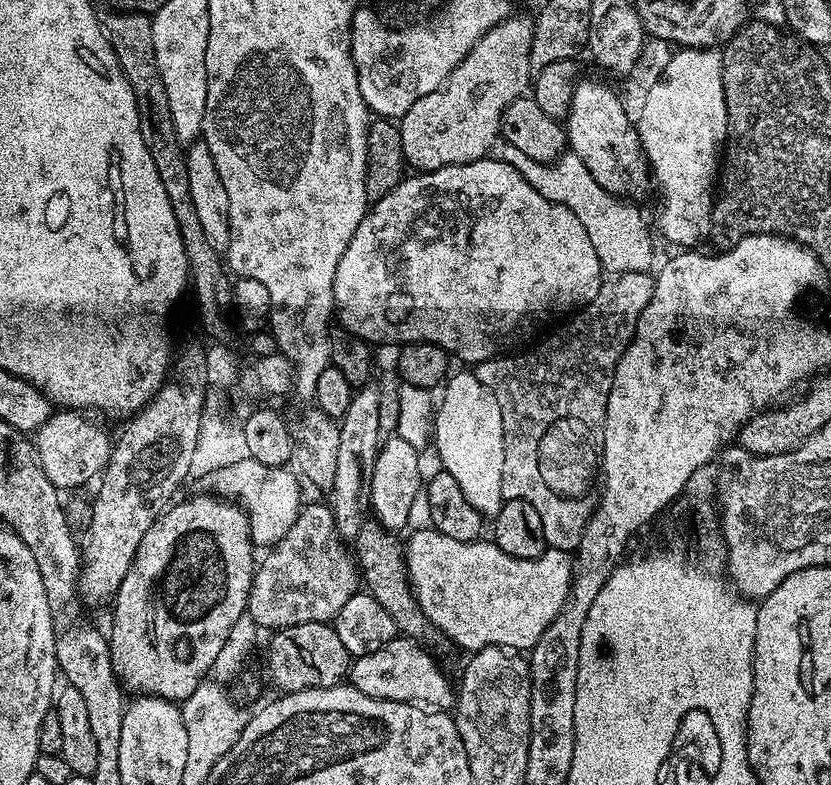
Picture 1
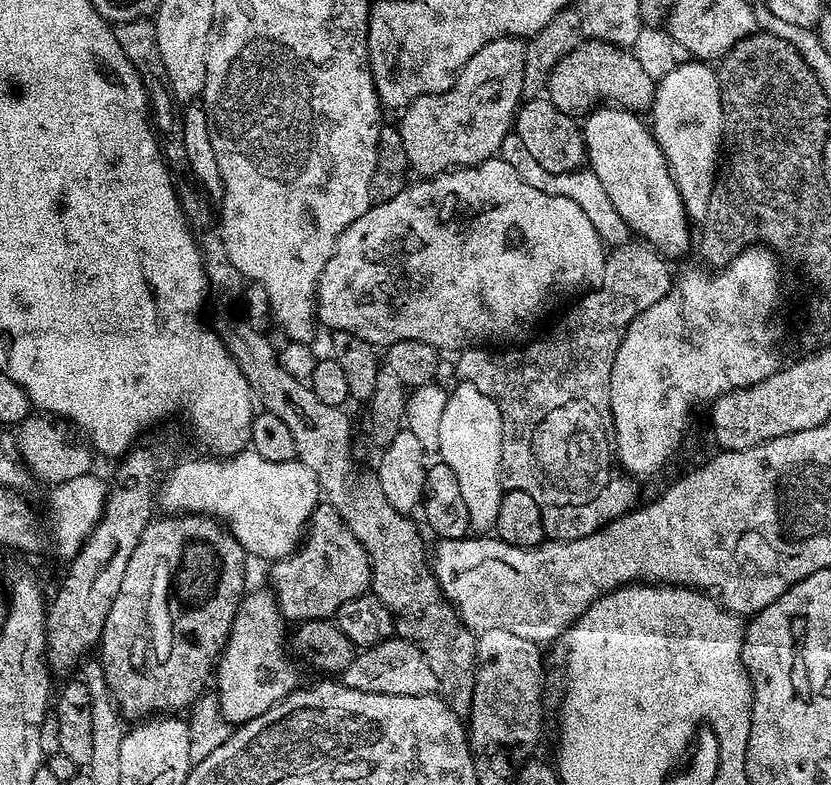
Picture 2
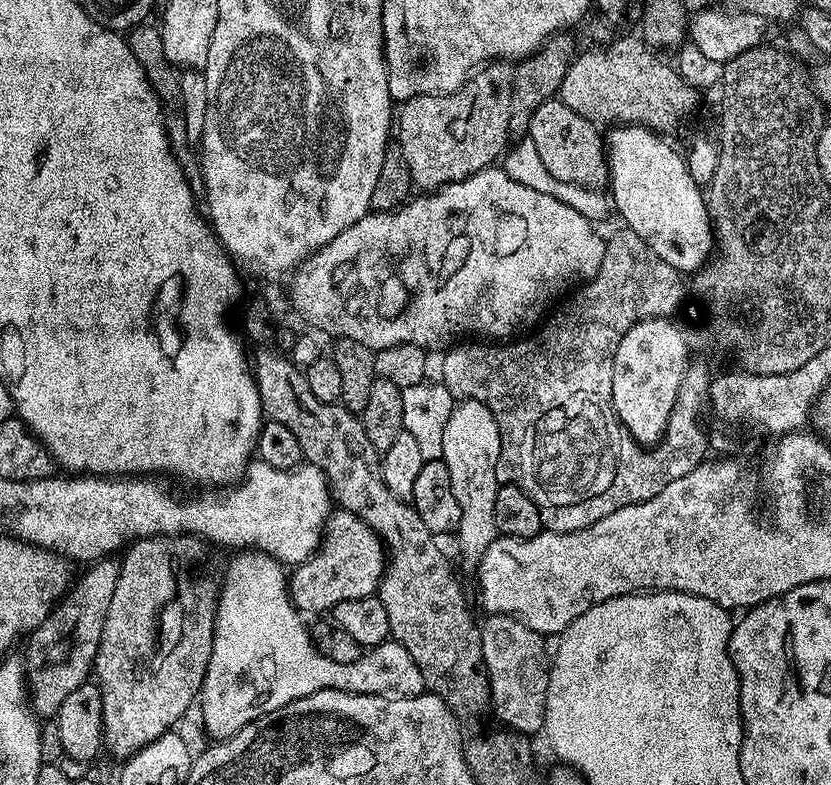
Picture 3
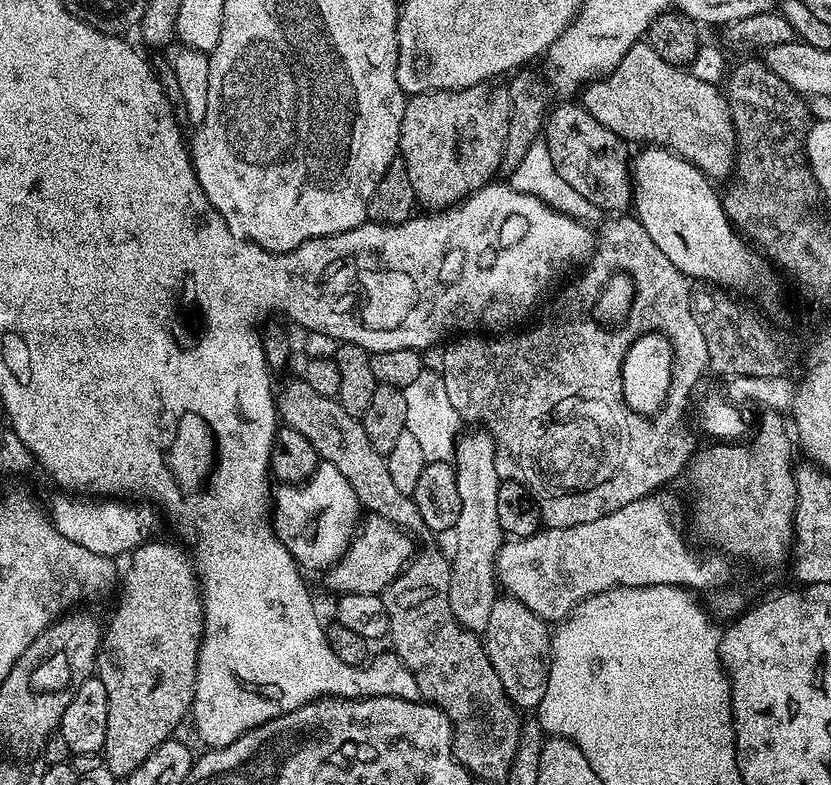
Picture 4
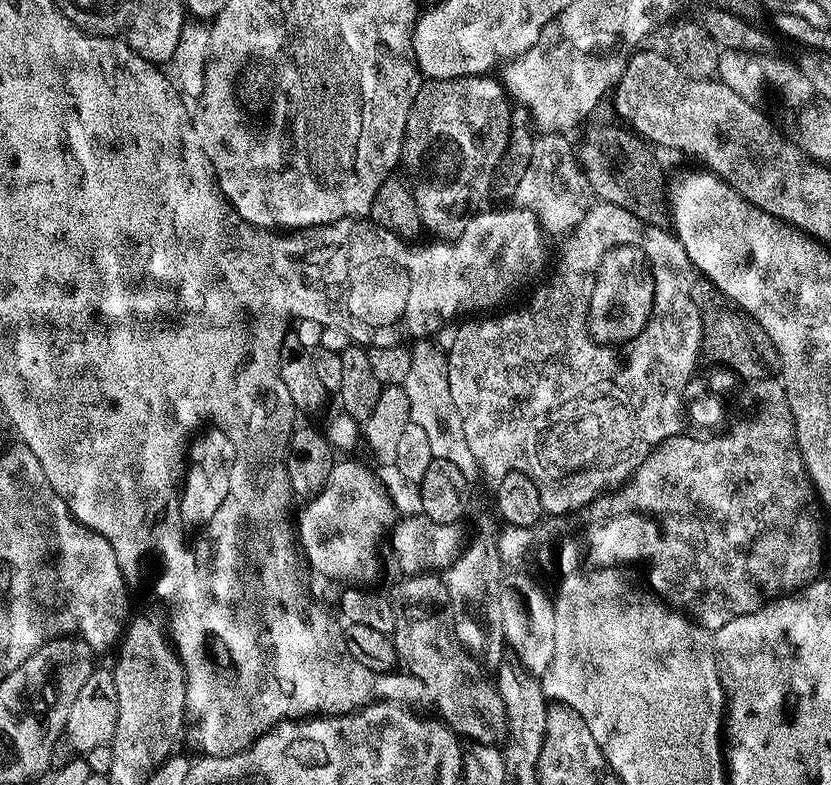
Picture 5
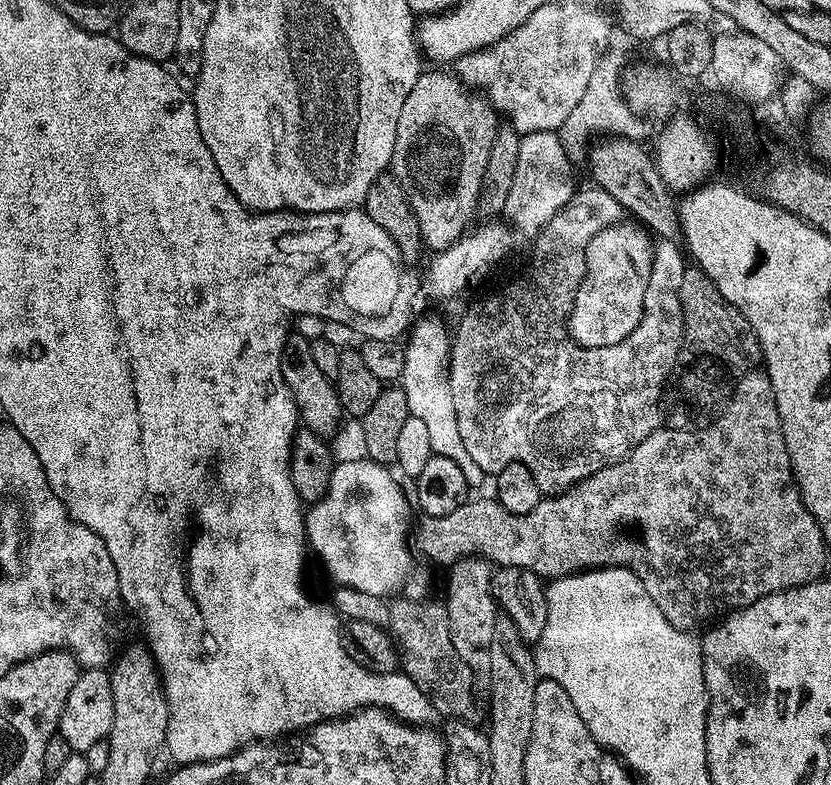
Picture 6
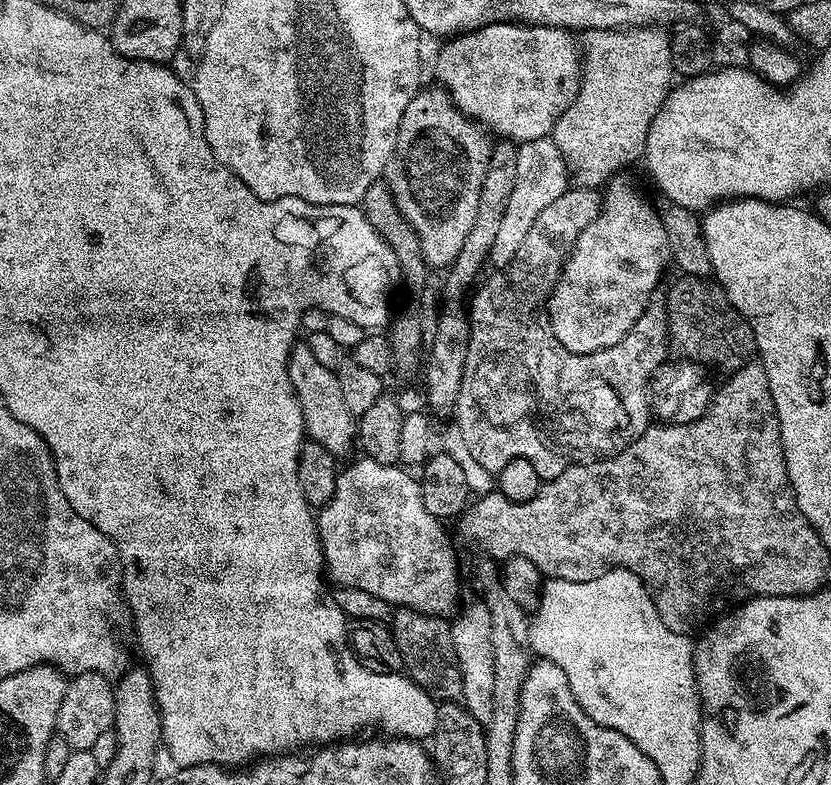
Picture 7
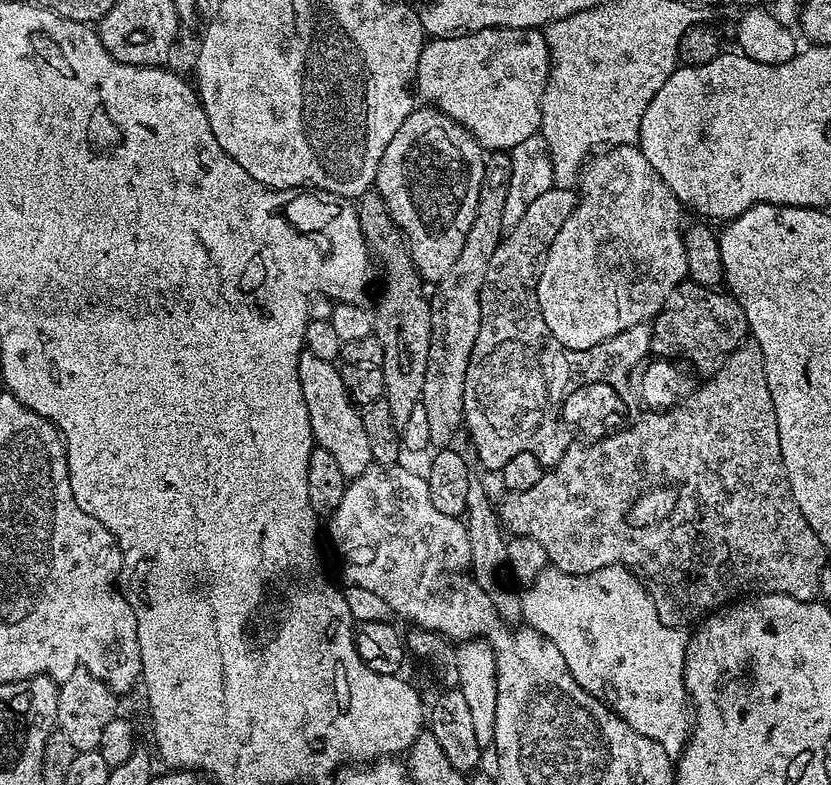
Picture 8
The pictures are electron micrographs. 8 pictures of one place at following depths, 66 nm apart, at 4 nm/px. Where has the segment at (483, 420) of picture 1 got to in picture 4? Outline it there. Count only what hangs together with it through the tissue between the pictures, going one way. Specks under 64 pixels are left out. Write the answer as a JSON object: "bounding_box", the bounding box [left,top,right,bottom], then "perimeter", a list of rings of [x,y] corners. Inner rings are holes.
{"bounding_box":[446,431,506,630],"perimeter":[[[465,431],[456,441],[454,467],[462,510],[454,529],[456,557],[450,560],[446,595],[452,613],[464,628],[484,630],[498,599],[496,556],[506,534],[498,522],[498,490],[502,481],[496,469],[496,443],[489,432],[476,431]]]}

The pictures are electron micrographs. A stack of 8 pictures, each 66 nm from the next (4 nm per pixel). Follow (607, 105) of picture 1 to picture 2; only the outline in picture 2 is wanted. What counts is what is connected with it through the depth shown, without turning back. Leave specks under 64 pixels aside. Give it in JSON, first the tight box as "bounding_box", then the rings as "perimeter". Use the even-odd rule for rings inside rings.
{"bounding_box":[582,106,692,258],"perimeter":[[[597,106],[587,113],[582,120],[584,138],[584,155],[587,167],[602,182],[606,189],[606,198],[614,202],[614,210],[622,214],[629,229],[636,232],[641,241],[647,242],[655,251],[665,258],[684,256],[692,244],[692,232],[684,203],[678,194],[672,172],[668,168],[668,159],[662,154],[658,142],[652,137],[651,127],[639,120],[635,111],[619,106]]]}

